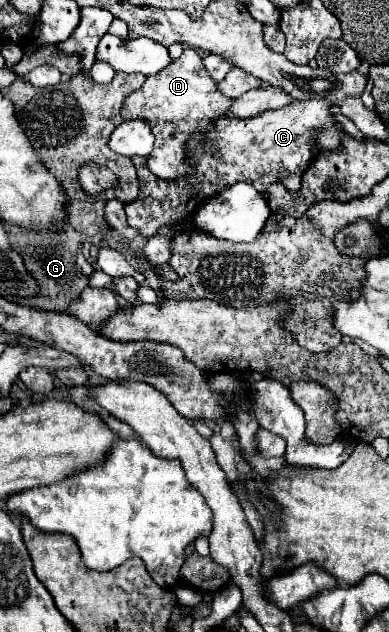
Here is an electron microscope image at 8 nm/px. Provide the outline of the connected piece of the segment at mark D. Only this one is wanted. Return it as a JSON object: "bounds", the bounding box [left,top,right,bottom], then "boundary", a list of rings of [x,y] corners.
{"bounds":[122,47,230,179],"boundary":[[[184,47],[180,59],[176,59],[160,73],[148,77],[136,93],[130,93],[124,99],[122,119],[142,117],[152,125],[156,143],[154,151],[148,157],[148,169],[162,179],[174,179],[188,173],[190,169],[190,165],[184,159],[184,143],[188,141],[190,133],[206,131],[212,125],[212,121],[224,117],[224,111],[228,107],[230,99],[216,89],[216,81],[212,81],[206,69],[202,67],[200,53],[192,47]]]}

